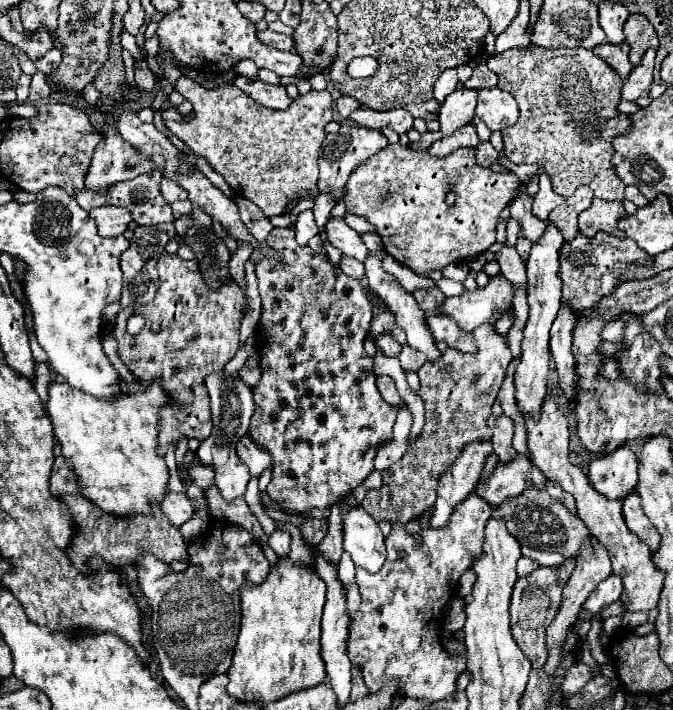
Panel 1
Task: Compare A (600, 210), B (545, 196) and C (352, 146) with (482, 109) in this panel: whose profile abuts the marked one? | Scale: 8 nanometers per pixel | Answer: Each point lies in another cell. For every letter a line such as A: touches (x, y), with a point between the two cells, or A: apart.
A: apart
B: apart
C: apart

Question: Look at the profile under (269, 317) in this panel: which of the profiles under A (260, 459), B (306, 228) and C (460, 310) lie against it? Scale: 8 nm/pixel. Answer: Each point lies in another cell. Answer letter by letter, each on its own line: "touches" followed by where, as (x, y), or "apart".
A: touches (252, 439)
B: touches (295, 238)
C: apart

